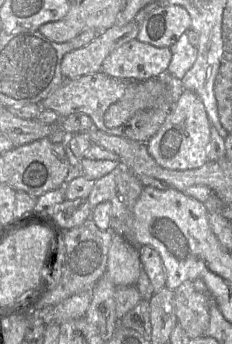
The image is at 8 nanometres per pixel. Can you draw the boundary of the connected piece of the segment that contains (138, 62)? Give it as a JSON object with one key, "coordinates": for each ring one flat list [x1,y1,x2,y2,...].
{"coordinates":[[132,39,104,59,101,72,120,80,145,81,168,72,171,57,168,47,156,47]]}

